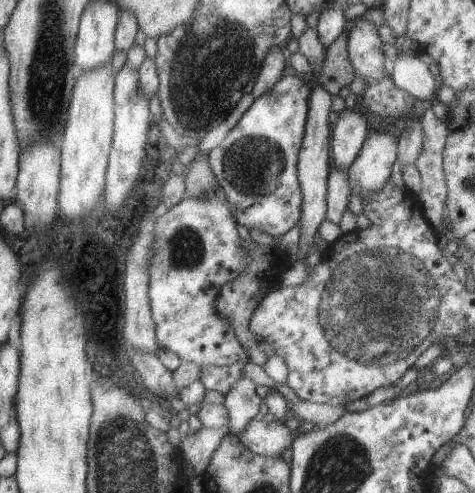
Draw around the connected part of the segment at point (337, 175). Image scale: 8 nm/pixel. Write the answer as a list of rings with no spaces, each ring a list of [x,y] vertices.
[[[331,164],[327,174],[326,215],[325,219],[339,224],[342,214],[348,209],[349,196],[352,193],[348,182],[347,170],[339,170]]]

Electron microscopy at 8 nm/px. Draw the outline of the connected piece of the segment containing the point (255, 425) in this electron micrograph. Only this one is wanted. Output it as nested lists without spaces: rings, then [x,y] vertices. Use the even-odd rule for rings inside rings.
[[[251,418],[238,439],[253,454],[277,458],[285,448],[289,448],[294,437],[284,423],[275,418]]]

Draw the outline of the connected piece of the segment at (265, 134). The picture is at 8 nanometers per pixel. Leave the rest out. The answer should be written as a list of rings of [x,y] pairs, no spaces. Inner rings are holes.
[[[292,75],[282,76],[267,92],[261,93],[247,107],[217,146],[207,153],[207,160],[218,188],[229,202],[235,222],[247,230],[258,229],[272,237],[281,237],[297,225],[301,216],[301,193],[297,182],[297,156],[304,135],[311,82]]]

